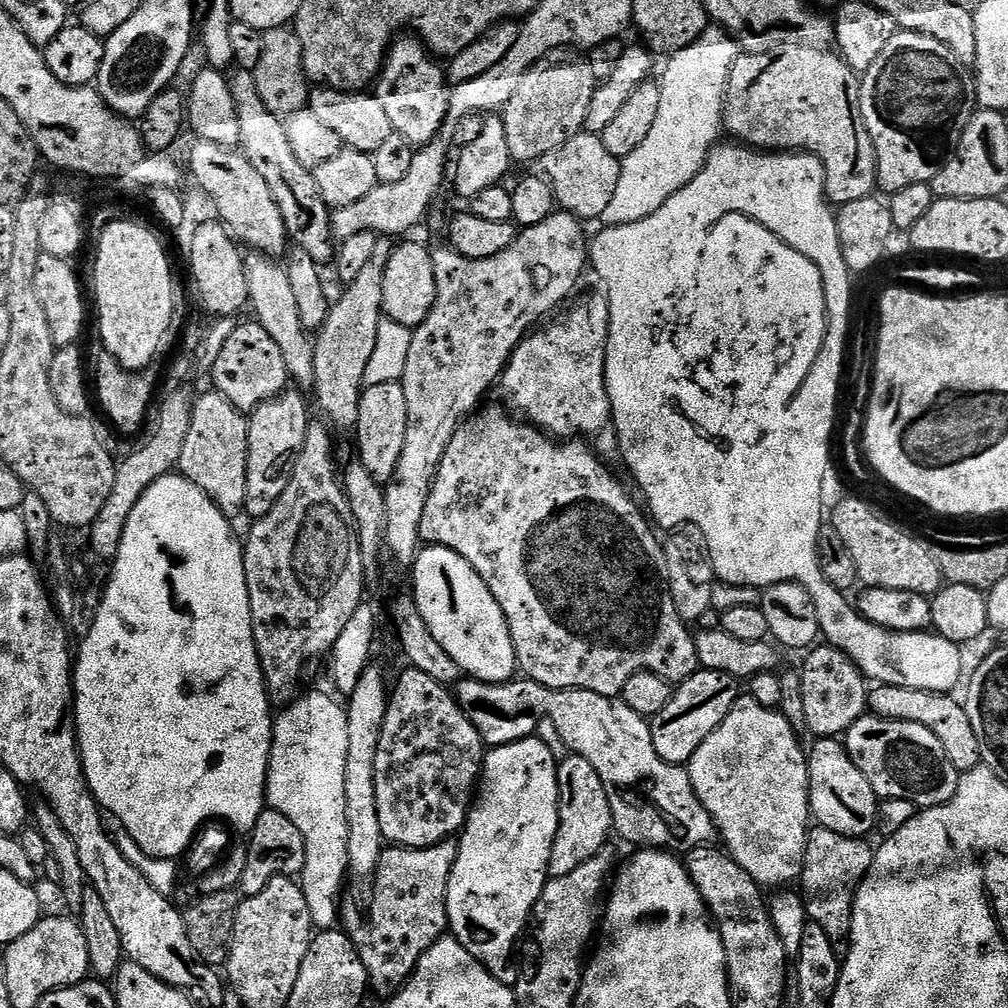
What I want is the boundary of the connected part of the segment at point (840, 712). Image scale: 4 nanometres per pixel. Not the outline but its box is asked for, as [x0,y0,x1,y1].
[799,646,869,738]

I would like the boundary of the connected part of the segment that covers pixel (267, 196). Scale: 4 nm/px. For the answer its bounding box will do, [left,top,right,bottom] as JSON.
[188,139,290,258]

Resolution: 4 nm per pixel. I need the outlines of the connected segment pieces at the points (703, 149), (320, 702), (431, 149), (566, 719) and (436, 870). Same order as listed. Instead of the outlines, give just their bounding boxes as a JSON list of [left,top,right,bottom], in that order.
[[601,26,737,228],[265,692,349,931],[332,135,450,241],[454,678,717,854],[343,838,457,998]]

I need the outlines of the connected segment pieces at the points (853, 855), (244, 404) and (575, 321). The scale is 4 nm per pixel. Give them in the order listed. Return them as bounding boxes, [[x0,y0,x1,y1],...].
[[798,826,874,942],[210,320,290,414],[498,304,612,438]]

